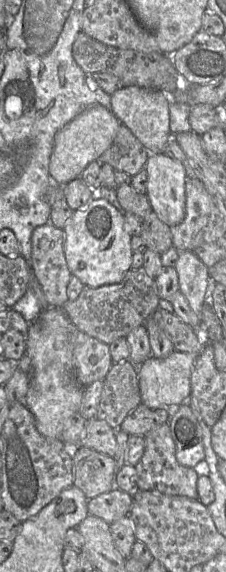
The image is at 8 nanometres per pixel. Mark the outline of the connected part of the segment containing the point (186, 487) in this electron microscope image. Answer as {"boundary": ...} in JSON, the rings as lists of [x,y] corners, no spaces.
{"boundary":[[[169,422],[161,424],[144,435],[144,453],[134,466],[137,472],[137,489],[158,491],[166,495],[185,496],[198,499],[197,481],[203,468],[190,468],[181,465],[176,458],[176,447],[171,437]]]}

